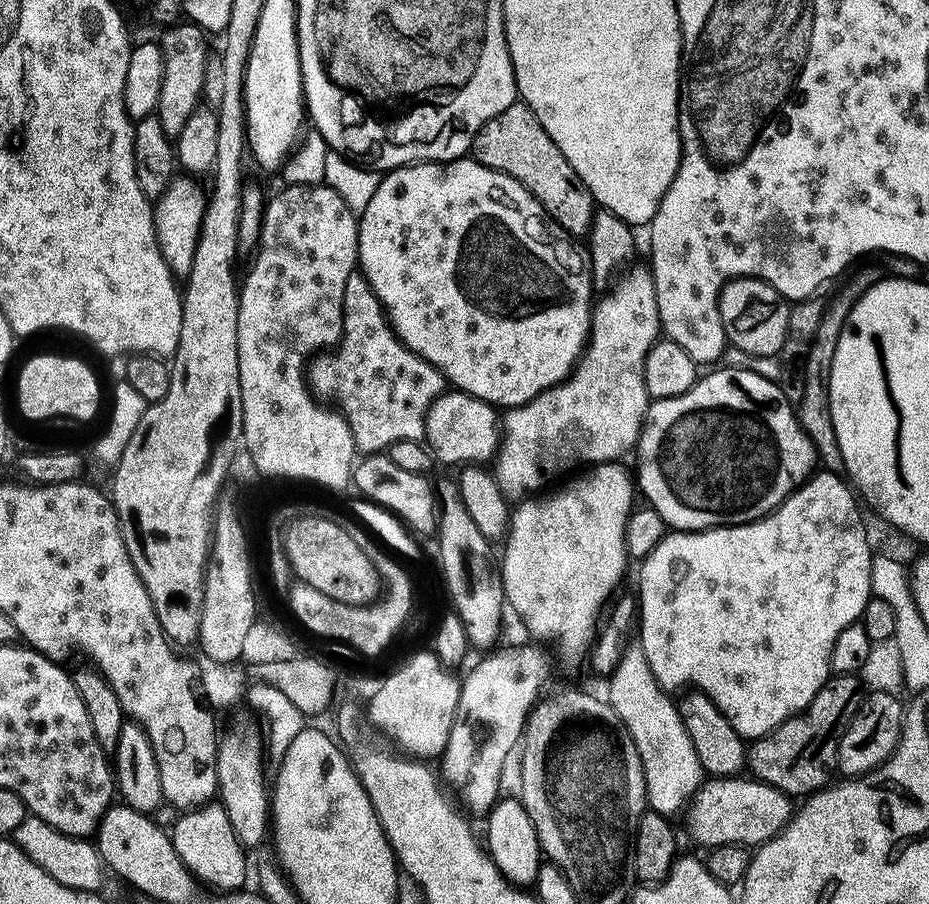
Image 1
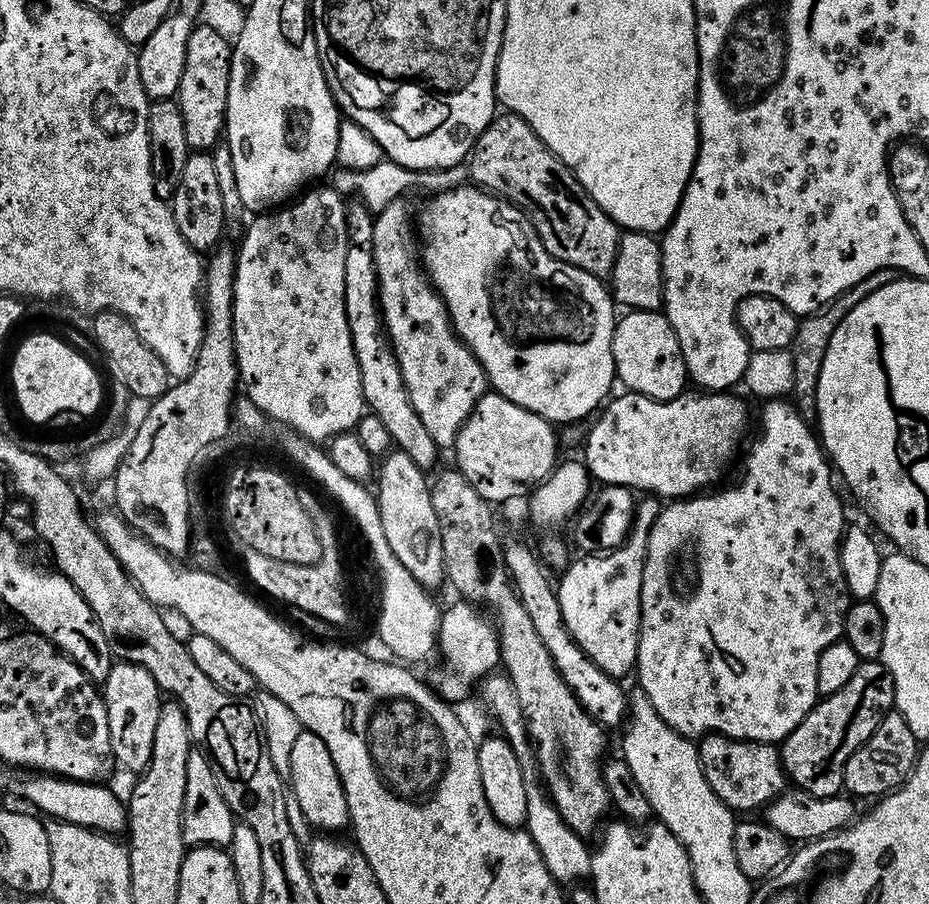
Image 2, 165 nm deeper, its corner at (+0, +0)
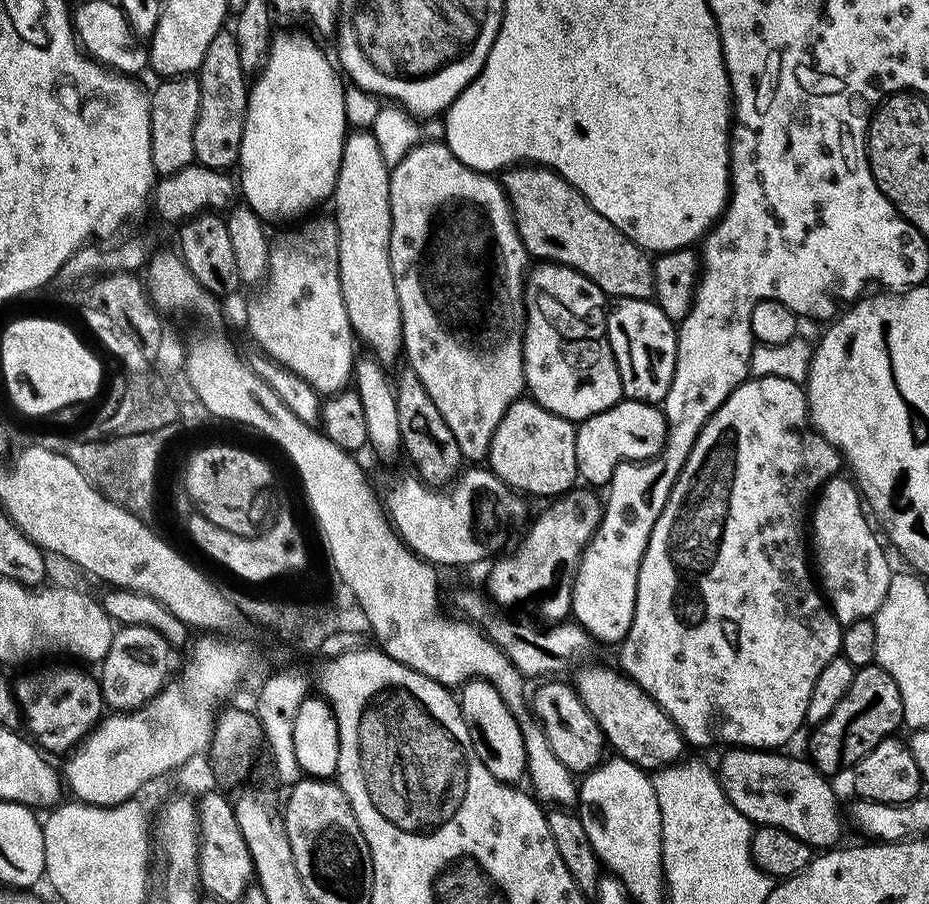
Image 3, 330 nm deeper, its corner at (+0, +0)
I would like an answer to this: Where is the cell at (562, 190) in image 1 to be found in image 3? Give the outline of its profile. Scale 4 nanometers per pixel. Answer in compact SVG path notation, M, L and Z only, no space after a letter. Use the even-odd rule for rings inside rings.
M527 163L507 169L502 176L502 187L529 257L578 270L578 274L590 278L594 286L602 289L605 297L653 299L653 257L626 238L614 222L602 218L570 182L550 168Z

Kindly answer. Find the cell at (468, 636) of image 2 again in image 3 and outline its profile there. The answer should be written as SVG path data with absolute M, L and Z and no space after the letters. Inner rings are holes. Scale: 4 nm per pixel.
M576 486L563 496L555 497L549 503L552 505L529 526L516 552L502 557L489 570L486 592L493 605L501 604L504 607L501 609L508 610L511 604L532 600L548 588L540 604L541 614L548 622L564 622L572 616L572 577L604 513L601 497L596 497L592 492L595 491L591 487Z

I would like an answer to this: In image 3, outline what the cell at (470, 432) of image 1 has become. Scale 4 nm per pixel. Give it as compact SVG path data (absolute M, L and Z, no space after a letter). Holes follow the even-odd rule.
M521 398L502 414L502 420L494 430L490 438L488 455L486 457L487 467L494 475L508 485L517 493L529 492L532 496L548 496L555 498L563 496L564 493L572 491L578 480L576 471L576 430L577 425L571 420L562 418L550 410L546 410L531 398Z

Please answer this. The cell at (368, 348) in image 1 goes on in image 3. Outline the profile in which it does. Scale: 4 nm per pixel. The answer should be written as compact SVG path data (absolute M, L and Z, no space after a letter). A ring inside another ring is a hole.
M420 142L409 150L396 167L391 169L388 177L390 186L390 266L394 270L394 286L398 286L398 306L402 310L402 334L404 335L403 355L407 367L418 374L422 386L426 386L426 394L430 394L434 406L438 406L438 414L450 426L450 434L458 438L461 457L468 462L480 462L488 455L490 438L502 420L502 414L510 408L515 400L525 395L524 383L524 285L526 273L530 268L530 257L524 249L522 238L516 229L516 219L512 216L512 208L508 205L499 179L491 175L476 172L467 168L448 149L443 142Z

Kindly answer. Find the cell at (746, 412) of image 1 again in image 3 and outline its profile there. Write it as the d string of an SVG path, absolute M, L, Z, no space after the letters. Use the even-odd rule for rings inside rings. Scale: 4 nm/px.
M621 399L612 408L594 414L576 430L576 471L579 479L588 486L607 485L614 470L623 460L649 460L664 445L668 423L657 405L641 400Z

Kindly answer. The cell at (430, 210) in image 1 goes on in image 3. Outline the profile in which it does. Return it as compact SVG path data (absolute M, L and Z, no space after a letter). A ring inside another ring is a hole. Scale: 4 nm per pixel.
M540 262L527 273L524 383L536 403L573 422L586 421L622 399L618 366L606 331L605 294L578 270Z

